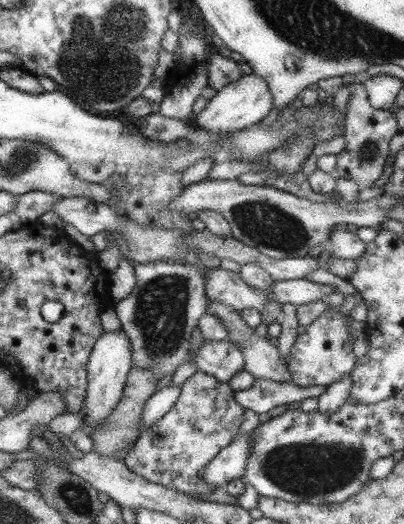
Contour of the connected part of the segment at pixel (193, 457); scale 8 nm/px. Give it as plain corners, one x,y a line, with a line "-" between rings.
197,371
181,385
181,395
169,413
139,435
133,449
123,457
123,465
147,483
187,497
203,497
217,489
203,481
203,471
217,453
233,441
243,417
245,411
235,401
235,391
229,383
219,383
213,375

